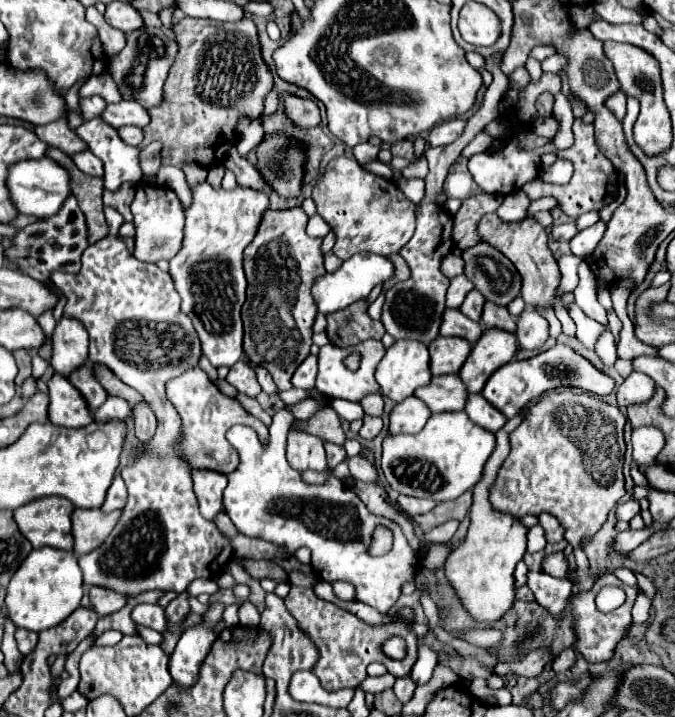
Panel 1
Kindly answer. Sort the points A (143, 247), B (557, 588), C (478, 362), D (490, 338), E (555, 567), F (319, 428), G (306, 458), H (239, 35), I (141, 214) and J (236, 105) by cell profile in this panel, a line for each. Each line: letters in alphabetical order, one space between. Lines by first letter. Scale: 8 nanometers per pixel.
A I
B
C D
E
F
G
H J

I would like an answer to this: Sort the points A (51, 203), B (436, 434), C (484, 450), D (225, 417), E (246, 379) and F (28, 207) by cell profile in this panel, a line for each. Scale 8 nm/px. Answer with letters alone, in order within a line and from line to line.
A F
B C
D
E

